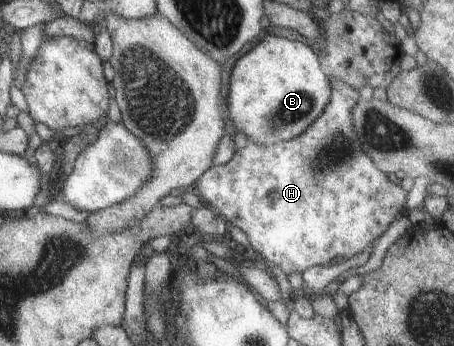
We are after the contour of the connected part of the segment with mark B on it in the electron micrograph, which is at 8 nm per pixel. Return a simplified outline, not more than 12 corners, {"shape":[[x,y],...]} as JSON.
{"shape":[[266,35],[230,75],[236,131],[271,146],[328,105],[308,45]]}

